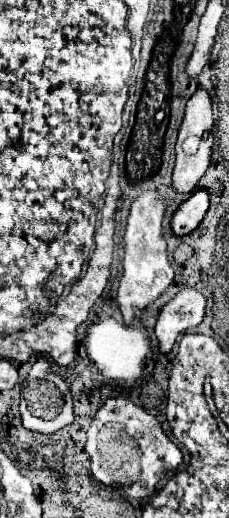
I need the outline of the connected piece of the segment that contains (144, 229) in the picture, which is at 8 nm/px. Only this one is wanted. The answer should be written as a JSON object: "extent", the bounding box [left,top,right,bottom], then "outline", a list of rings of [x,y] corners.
{"extent":[116,189,174,325],"outline":[[[154,189],[142,193],[130,207],[130,215],[124,231],[122,277],[116,293],[116,303],[122,311],[126,325],[132,325],[132,321],[136,319],[134,309],[142,311],[150,307],[174,279],[174,269],[166,253],[166,241],[162,239],[162,217],[164,217],[164,201]]]}

